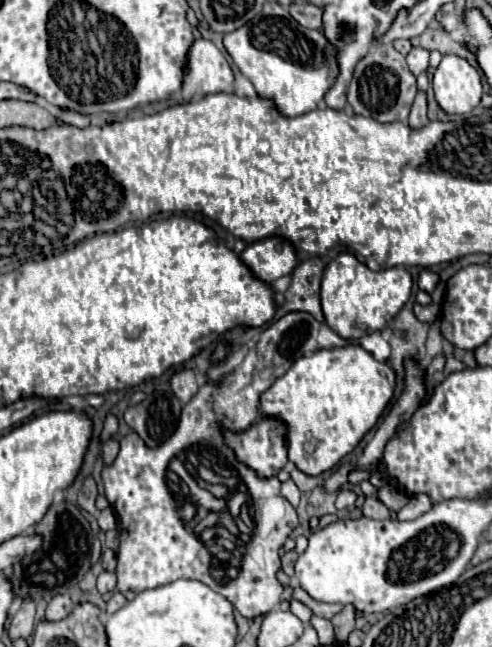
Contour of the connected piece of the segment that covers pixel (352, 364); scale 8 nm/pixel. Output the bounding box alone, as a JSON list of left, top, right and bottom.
[260,343,396,475]

